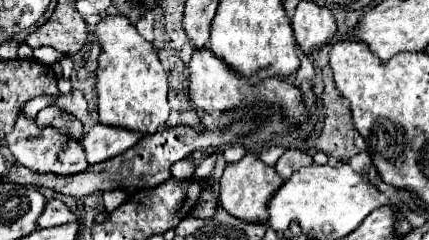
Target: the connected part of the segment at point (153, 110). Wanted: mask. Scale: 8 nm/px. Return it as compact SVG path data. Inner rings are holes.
M105 16L97 24L97 38L101 42L101 56L97 66L97 112L99 122L107 126L117 126L141 134L155 134L161 126L165 126L169 116L169 104L167 104L167 74L157 58L157 52L151 42L147 42L137 28L123 16Z

